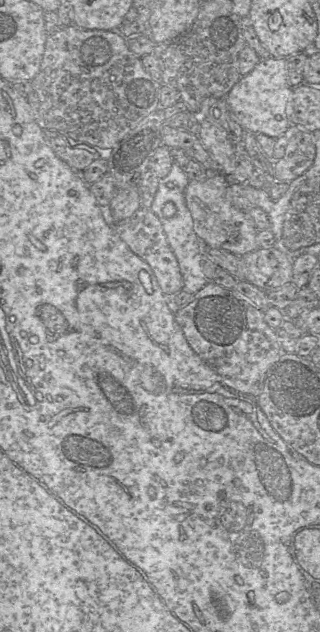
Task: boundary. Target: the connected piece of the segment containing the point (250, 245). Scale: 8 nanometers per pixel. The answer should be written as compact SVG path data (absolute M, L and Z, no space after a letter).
M211 173L204 181L190 181L184 190L185 203L191 213L194 230L206 245L243 256L259 248L256 241L258 229L245 211L236 208L227 199L226 191L229 185L230 182L227 180L227 176L222 173Z

